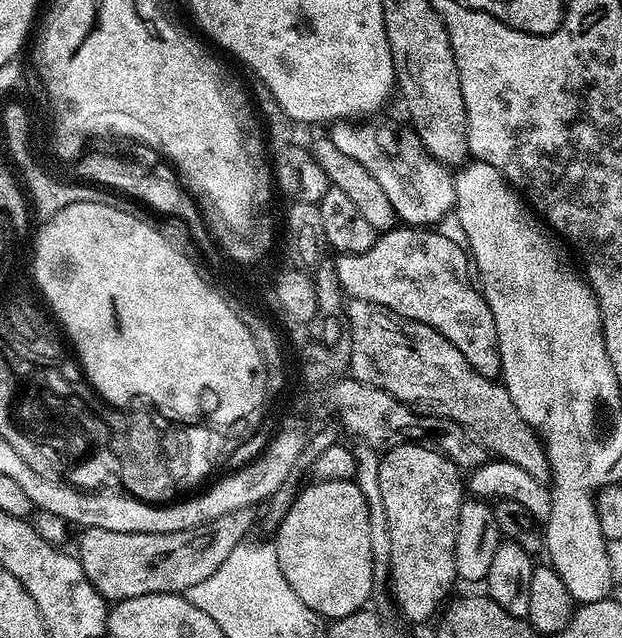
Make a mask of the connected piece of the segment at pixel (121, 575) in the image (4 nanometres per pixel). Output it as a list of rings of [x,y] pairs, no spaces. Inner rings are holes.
[[[250,506],[238,508],[235,512],[226,512],[226,516],[218,516],[218,520],[209,526],[199,526],[186,532],[106,532],[106,528],[83,528],[79,531],[80,539],[74,553],[82,564],[82,572],[86,572],[86,580],[90,580],[90,584],[94,584],[109,603],[147,594],[184,594],[188,588],[212,576],[226,556],[253,533],[256,513]]]

